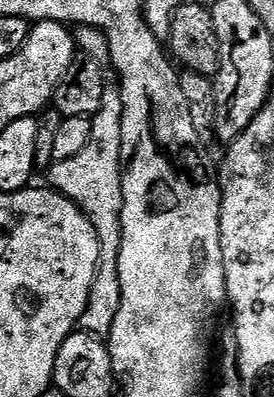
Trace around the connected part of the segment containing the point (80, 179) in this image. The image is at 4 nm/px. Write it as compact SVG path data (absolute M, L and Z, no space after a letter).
M106 90L103 105L99 113L92 115L93 128L91 141L71 161L59 161L48 168L48 186L65 195L95 225L95 233L101 242L101 263L97 266L97 276L89 290L89 304L83 309L80 330L88 335L108 336L115 325L115 317L119 314L121 304L121 286L119 285L119 249L121 248L121 214L123 213L123 189L121 188L121 172L123 160L123 101L120 90Z

